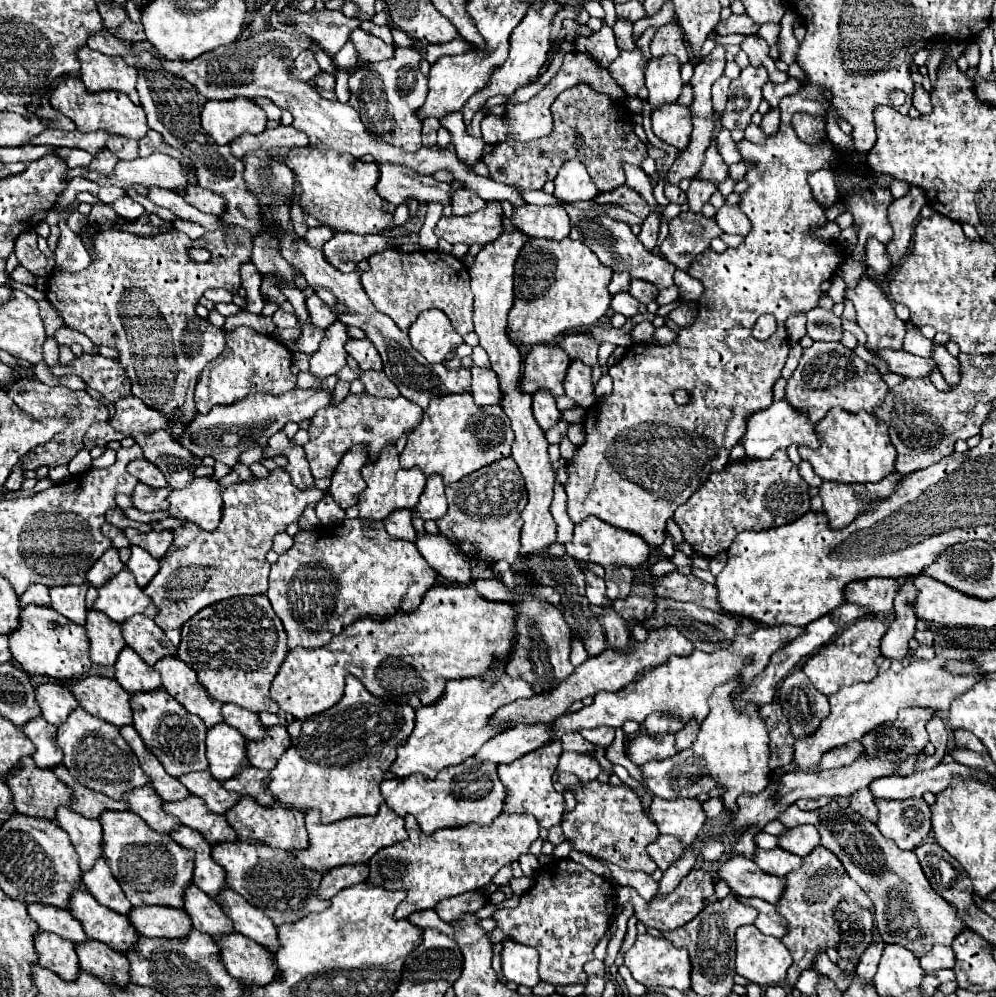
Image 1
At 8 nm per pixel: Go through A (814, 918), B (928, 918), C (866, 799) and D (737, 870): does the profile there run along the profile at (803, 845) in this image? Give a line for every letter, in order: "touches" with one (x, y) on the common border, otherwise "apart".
A: touches (812, 850)
B: touches (810, 825)
C: apart
D: apart

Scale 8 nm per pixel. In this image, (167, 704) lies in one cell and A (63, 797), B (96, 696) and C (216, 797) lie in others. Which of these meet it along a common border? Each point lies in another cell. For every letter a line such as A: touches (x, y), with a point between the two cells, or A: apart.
A: apart
B: touches (131, 709)
C: touches (193, 771)

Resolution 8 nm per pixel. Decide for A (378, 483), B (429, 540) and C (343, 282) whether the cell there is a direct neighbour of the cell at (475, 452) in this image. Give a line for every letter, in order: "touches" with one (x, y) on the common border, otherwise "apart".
A: touches (411, 467)
B: apart
C: touches (444, 394)

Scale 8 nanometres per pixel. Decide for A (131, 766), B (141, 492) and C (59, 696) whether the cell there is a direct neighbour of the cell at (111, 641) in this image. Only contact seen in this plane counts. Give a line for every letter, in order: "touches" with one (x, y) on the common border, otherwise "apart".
A: apart
B: apart
C: apart

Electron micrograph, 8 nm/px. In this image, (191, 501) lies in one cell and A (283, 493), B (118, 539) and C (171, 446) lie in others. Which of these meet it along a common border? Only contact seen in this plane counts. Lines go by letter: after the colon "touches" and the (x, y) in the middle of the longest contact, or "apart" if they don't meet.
A: touches (219, 519)
B: apart
C: touches (184, 486)

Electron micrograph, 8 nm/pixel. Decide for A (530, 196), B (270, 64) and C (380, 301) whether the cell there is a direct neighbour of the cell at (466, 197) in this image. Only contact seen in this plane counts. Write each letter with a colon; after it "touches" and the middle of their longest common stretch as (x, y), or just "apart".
A: apart
B: touches (474, 193)
C: apart

